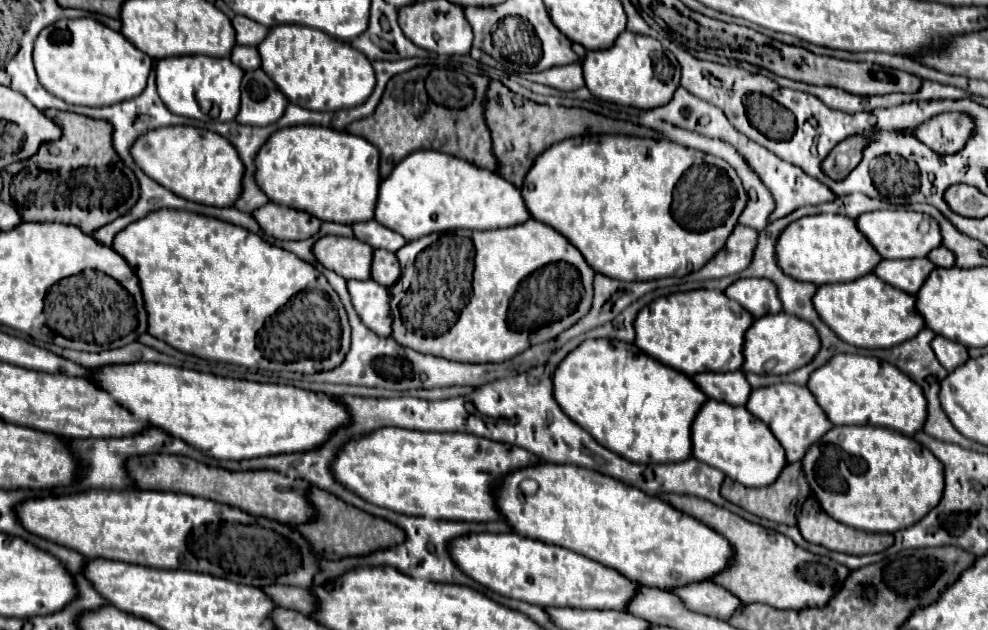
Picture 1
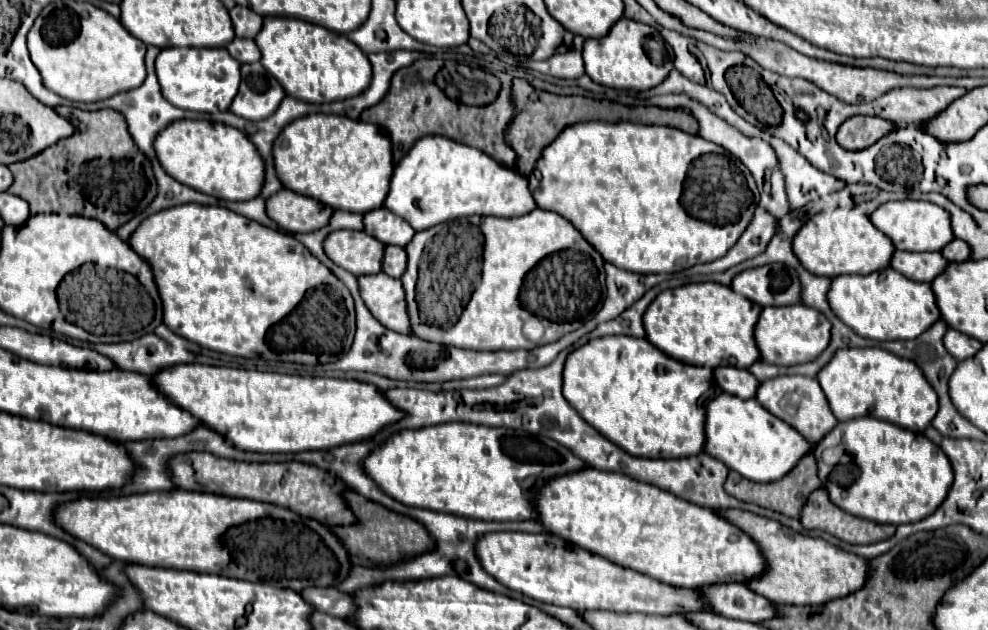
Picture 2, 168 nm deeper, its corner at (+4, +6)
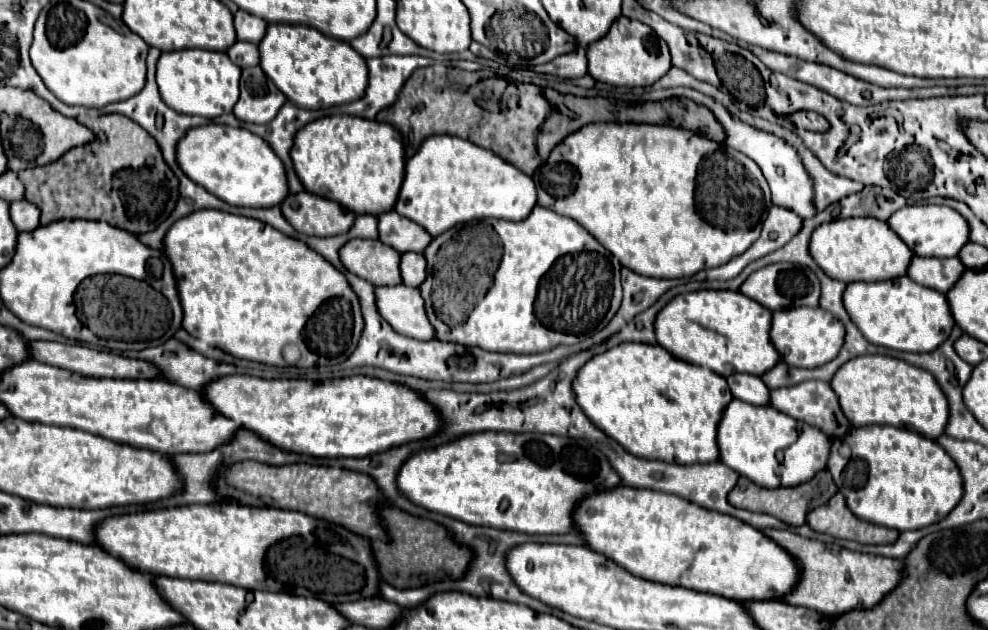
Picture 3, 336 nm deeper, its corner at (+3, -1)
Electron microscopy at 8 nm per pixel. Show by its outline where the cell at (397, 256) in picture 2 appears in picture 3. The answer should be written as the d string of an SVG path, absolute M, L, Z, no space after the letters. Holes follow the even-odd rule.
M405 252L401 256L401 276L407 286L421 286L427 274L427 260L419 252Z

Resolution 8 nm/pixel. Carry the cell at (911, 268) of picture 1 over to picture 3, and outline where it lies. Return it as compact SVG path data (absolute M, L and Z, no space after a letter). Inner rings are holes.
M915 256L911 260L907 276L911 280L917 280L921 286L929 286L929 288L937 288L941 292L949 292L965 270L967 268L965 268L965 264L961 264L959 258L937 260L937 258Z

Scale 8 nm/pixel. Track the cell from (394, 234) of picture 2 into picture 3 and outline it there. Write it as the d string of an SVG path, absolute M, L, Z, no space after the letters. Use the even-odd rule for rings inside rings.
M395 210L379 216L379 240L397 248L397 252L423 252L433 236L413 220L399 216Z

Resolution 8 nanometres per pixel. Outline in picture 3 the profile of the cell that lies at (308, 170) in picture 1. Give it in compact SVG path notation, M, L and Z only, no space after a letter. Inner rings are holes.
M349 114L319 118L301 128L291 158L309 192L335 200L357 214L379 216L393 210L405 174L401 132L387 122L365 120Z

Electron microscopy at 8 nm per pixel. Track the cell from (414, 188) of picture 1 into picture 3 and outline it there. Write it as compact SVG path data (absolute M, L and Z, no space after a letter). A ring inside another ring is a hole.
M435 134L407 160L405 180L395 204L401 216L421 224L431 236L439 236L455 224L481 218L525 220L537 204L535 182L495 152L481 148L469 140Z

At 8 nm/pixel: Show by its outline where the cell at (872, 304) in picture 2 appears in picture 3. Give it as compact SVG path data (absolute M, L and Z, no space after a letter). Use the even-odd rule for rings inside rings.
M899 276L885 282L851 282L843 298L855 326L869 342L877 346L903 352L933 352L949 338L955 326L947 296L913 282L909 276Z

